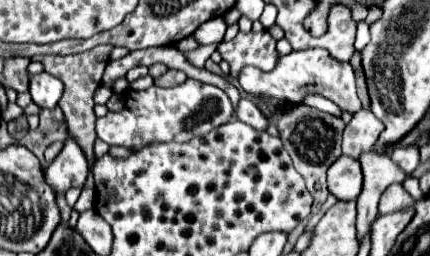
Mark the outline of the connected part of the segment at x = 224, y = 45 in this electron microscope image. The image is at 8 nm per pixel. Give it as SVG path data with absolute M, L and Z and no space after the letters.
M268 30L250 32L238 36L230 42L220 42L218 46L222 58L230 64L230 76L238 78L238 72L244 66L256 66L260 70L272 70L278 60L276 40Z

